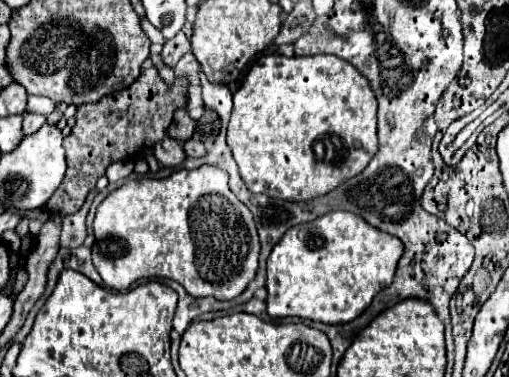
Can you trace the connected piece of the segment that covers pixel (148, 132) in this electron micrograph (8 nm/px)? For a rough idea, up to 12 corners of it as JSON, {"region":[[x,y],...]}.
{"region":[[156,66],[80,106],[50,210],[74,214],[110,164],[162,142],[186,82]]}

